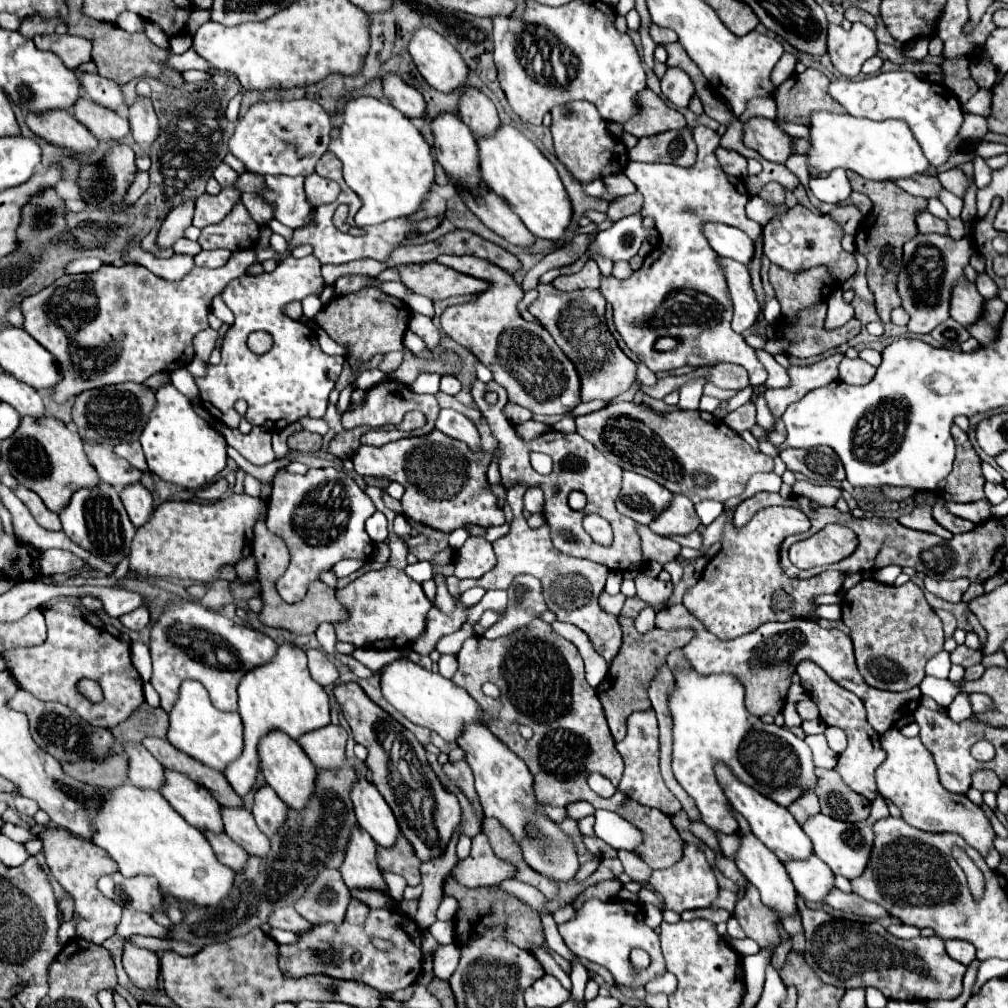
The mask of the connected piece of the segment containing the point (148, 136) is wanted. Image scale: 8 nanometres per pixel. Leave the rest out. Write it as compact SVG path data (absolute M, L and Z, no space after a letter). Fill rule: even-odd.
M135 99L135 103L129 107L129 123L135 143L149 147L157 141L159 121L149 99Z

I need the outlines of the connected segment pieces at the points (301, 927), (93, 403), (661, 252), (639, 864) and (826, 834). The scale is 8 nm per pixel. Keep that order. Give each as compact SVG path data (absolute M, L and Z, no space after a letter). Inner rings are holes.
M293 907L275 909L269 917L269 923L271 923L271 927L293 931L293 933L299 933L299 935L313 929L313 923L309 923L307 919L301 919L301 915L297 915L297 911Z
M121 383L121 385L89 389L75 397L73 423L77 425L77 431L85 441L93 441L105 447L115 447L117 443L139 439L155 403L157 401L153 391L137 383Z
M699 125L693 129L693 139L697 143L697 161L693 167L635 161L629 161L625 167L625 175L645 197L641 215L653 217L659 245L629 279L619 281L615 277L603 277L599 289L607 303L613 305L615 327L627 347L653 373L685 365L705 367L711 363L735 363L747 369L751 385L757 387L765 383L767 371L745 339L731 329L733 303L729 303L725 273L717 263L719 255L709 247L709 241L701 231L701 223L733 225L747 235L761 235L761 225L745 215L749 193L743 181L731 181L715 159L719 135L713 129ZM659 337L679 337L681 343L673 351L661 353L653 347Z
M619 851L619 859L623 863L625 873L633 881L639 881L639 883L647 883L649 881L649 875L653 873L653 869L639 855L635 855L635 851Z
M877 795L877 799L873 801L873 809L871 809L871 817L861 821L861 823L843 823L837 819L831 819L827 815L815 815L811 817L805 825L803 831L809 835L809 839L813 841L813 849L815 855L825 861L835 875L843 875L845 879L853 881L861 875L861 871L865 871L865 867L869 865L869 855L871 855L871 847L873 847L873 823L875 819L883 819L889 815L889 809L885 805L885 799L881 795Z

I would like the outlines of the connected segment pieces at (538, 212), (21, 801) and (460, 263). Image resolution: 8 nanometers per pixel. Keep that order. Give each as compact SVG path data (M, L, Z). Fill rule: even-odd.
M501 125L495 135L477 139L477 145L485 185L521 217L533 235L549 241L561 241L573 221L573 205L549 159L513 125Z
M17 795L17 797L15 797L15 807L17 807L17 811L19 811L19 813L23 813L23 815L29 815L29 817L33 817L33 815L39 811L37 803L33 803L31 799L27 799L27 797L21 797L21 795Z
M439 255L435 261L491 283L491 287L475 301L447 307L441 315L441 329L479 357L479 361L493 373L493 379L505 387L513 403L539 415L565 415L575 409L581 403L575 365L569 363L543 325L527 323L519 315L517 305L523 299L523 289L513 277L507 271L501 271L495 263L469 255Z

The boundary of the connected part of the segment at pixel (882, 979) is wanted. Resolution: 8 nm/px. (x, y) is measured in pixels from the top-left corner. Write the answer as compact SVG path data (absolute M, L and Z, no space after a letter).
M803 901L799 909L807 939L805 961L823 983L841 987L845 991L857 987L875 987L887 999L899 1001L955 999L961 995L961 981L967 967L949 959L945 941L941 937L933 935L903 941L893 937L879 923L835 919L821 909L809 909Z

